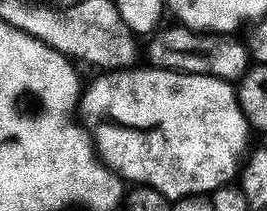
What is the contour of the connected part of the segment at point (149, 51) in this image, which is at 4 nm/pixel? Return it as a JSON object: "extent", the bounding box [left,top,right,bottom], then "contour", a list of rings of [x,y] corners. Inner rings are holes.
{"extent":[144,26,248,82],"contour":[[[162,26],[149,37],[150,45],[145,45],[144,56],[155,68],[167,68],[169,72],[195,72],[197,76],[215,76],[227,82],[237,81],[248,67],[248,48],[230,34],[196,32],[185,26]]]}

